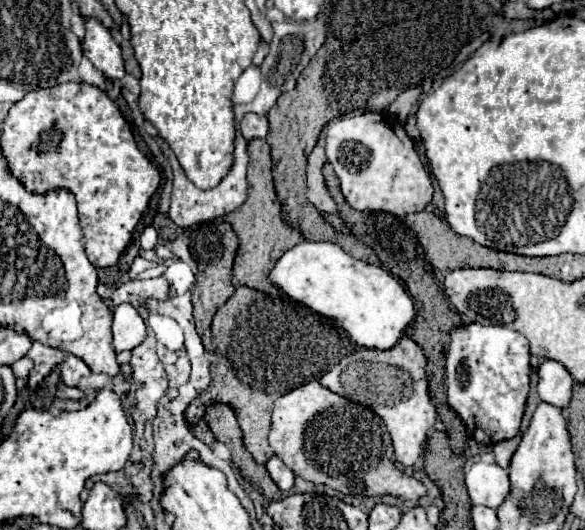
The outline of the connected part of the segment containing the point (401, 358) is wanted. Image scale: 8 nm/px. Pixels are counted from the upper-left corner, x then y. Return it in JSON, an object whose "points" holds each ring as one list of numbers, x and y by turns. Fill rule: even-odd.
{"points":[[402,336,390,350,360,348,358,352,346,356,340,360,340,364,336,364,328,374,320,378,320,384,348,400,372,408,384,420,392,436,394,458,404,466,412,466,418,460,422,444,428,438,428,432,432,430,438,416,434,404,430,402,426,362,428,360,422,348,412,338]]}

